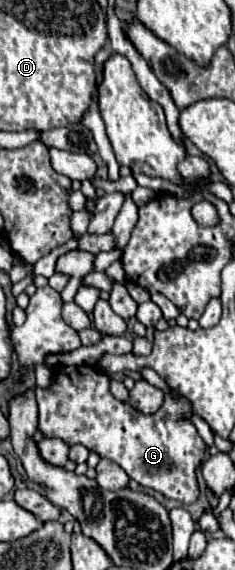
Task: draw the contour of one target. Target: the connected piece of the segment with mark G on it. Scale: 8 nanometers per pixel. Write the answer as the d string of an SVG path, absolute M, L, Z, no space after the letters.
M63 366L55 370L55 382L51 388L41 390L37 388L37 404L39 404L39 430L45 434L45 438L61 438L69 446L73 444L85 444L91 452L101 454L101 458L109 458L117 462L129 478L137 480L141 486L153 488L167 498L179 500L183 504L191 504L199 498L199 486L197 486L197 468L205 454L205 442L197 434L195 426L191 424L191 404L187 398L179 396L173 398L171 394L165 396L163 406L159 412L145 416L133 406L119 402L109 392L109 376L103 372L97 372L93 366Z

